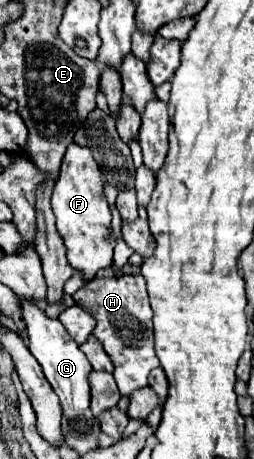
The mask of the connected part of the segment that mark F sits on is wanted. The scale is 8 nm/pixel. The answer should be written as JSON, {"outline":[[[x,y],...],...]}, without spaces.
{"outline":[[[72,142],[64,154],[62,170],[52,194],[52,210],[56,214],[56,228],[64,238],[68,250],[68,262],[72,268],[80,270],[86,280],[92,280],[98,270],[112,264],[112,234],[110,234],[110,208],[104,196],[104,180],[98,162],[92,158],[88,146]]]}

